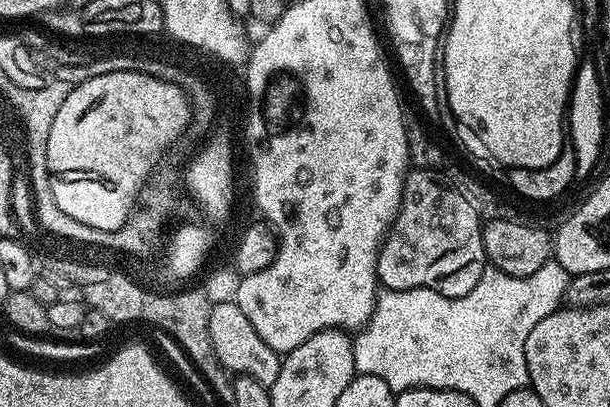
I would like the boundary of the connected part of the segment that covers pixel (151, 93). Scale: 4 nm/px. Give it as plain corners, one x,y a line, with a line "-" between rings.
138,71
109,72
105,75
94,76
93,79
86,80
85,83
71,87
66,100
62,100
62,108
58,108
58,116
54,116
54,125
50,128
50,140
46,140
46,156
48,157
48,167
52,173
50,188
54,188
54,200
58,200
58,208
62,208
62,212
66,212
66,216
70,216
82,224
88,224
92,228
122,229
127,224
128,217
131,216
136,205
136,194
142,188
148,175
157,166
161,155
168,150
172,143
182,138
184,129
186,131
189,129
191,116
192,110
183,88

